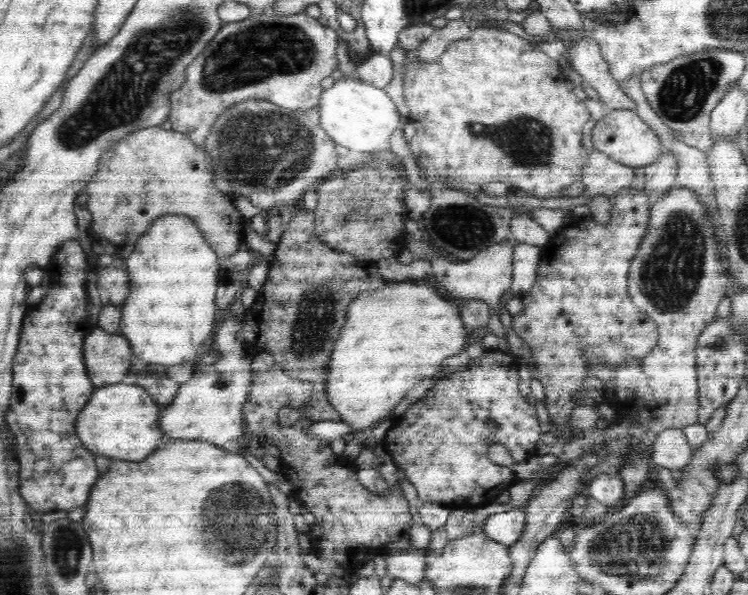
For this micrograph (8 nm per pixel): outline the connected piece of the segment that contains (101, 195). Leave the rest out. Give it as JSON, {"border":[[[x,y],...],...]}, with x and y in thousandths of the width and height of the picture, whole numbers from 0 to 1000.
{"border":[[[213,212],[179,220],[135,262],[131,289],[115,309],[114,323],[119,329],[115,350],[123,361],[123,383],[132,400],[142,400],[150,410],[176,412],[197,390],[206,366],[225,358],[241,360],[262,371],[262,382],[267,385],[275,408],[293,432],[310,430],[318,424],[318,413],[325,407],[325,392],[333,370],[321,360],[321,353],[310,341],[309,329],[289,316],[285,294],[277,257],[247,225]]]}

